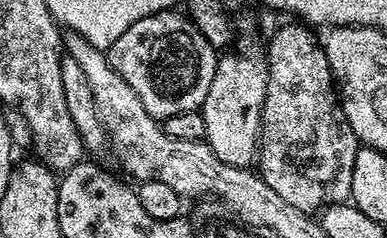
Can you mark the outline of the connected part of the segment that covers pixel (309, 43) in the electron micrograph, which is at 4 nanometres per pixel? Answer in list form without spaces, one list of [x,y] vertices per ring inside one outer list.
[[[304,23],[281,24],[271,34],[266,57],[268,64],[268,90],[261,115],[258,148],[258,173],[286,203],[298,207],[303,213],[319,214],[330,205],[345,204],[351,198],[350,182],[354,180],[354,155],[362,148],[344,114],[344,106],[334,84],[332,68],[324,54],[323,44],[311,28]]]

